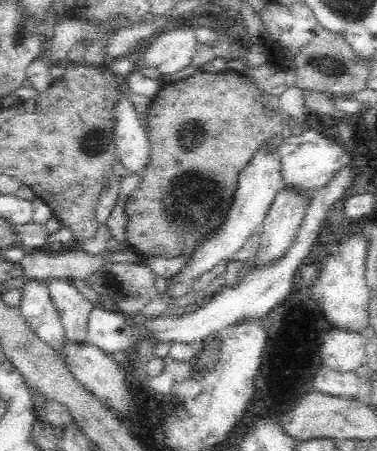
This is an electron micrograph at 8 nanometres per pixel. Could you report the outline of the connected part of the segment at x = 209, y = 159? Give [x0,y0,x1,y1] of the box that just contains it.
[124,68,286,259]

